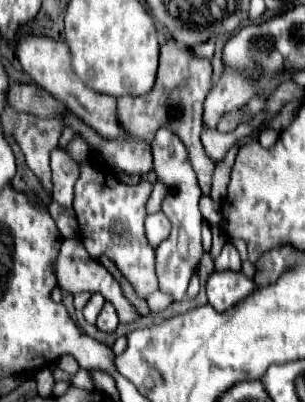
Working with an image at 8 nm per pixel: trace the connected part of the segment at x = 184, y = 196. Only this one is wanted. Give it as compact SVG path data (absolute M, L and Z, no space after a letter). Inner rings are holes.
M159 129L155 139L151 141L151 151L153 151L153 171L157 175L157 181L167 185L167 195L163 199L163 213L169 217L173 229L171 235L155 249L157 251L157 277L159 277L159 289L165 293L171 293L175 301L181 301L185 297L191 273L195 265L203 257L203 247L201 247L201 211L199 211L199 197L201 189L195 181L195 173L191 169L191 163L187 161L187 149L183 141L171 133L169 129Z

